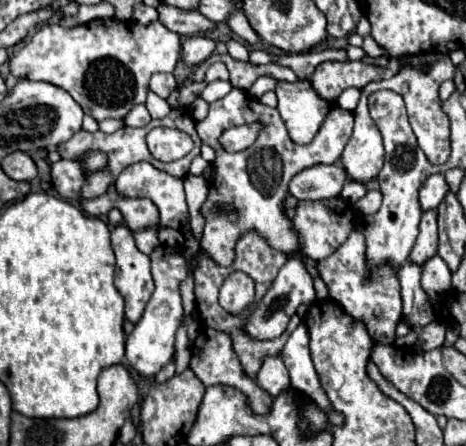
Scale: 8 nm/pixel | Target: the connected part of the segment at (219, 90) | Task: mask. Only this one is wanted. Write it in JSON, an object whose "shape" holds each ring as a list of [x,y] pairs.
{"shape":[[[214,80],[214,82],[210,82],[210,84],[202,90],[200,98],[204,98],[206,102],[214,102],[214,100],[220,100],[222,96],[226,96],[232,88],[234,88],[234,86],[232,86],[230,82],[224,82],[224,80]]]}

